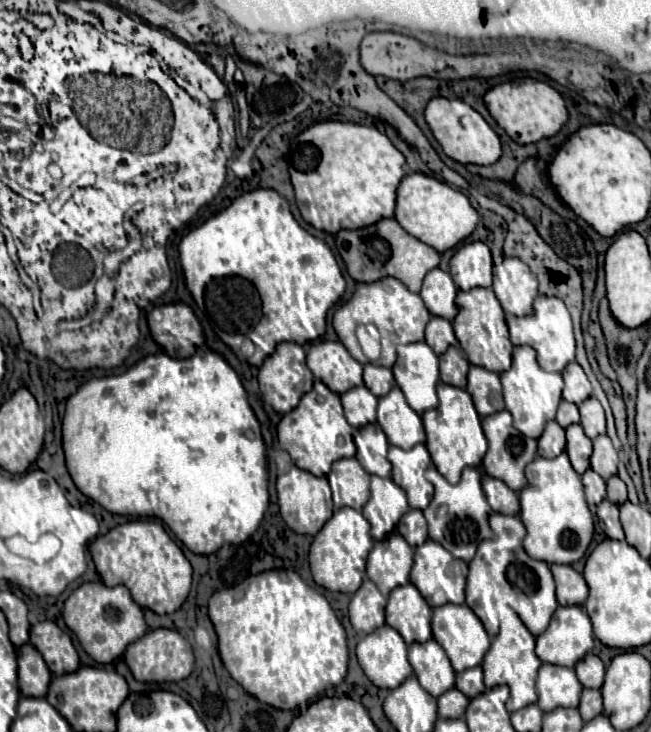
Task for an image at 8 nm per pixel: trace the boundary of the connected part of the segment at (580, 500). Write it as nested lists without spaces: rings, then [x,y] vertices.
[[[561,453],[555,459],[535,457],[525,467],[525,477],[527,477],[527,485],[519,491],[519,503],[521,503],[519,517],[527,529],[527,535],[523,539],[523,549],[533,559],[543,559],[549,565],[551,563],[575,563],[575,561],[579,561],[585,555],[585,551],[593,539],[593,515],[591,515],[587,501],[585,501],[585,495],[583,495],[581,475],[571,467],[567,453]]]

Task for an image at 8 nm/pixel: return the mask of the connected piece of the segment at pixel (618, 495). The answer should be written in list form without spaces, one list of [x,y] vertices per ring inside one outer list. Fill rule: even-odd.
[[[617,475],[607,479],[607,499],[615,505],[621,505],[627,501],[627,487]]]

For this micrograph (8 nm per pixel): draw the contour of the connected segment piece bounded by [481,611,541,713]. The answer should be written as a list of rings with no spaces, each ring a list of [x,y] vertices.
[[[509,611],[499,625],[499,633],[491,641],[491,647],[481,663],[483,675],[485,675],[485,687],[495,687],[495,685],[507,685],[511,695],[507,701],[507,711],[519,711],[531,703],[537,701],[537,691],[535,691],[535,679],[537,671],[541,667],[539,657],[535,655],[535,637],[527,631],[523,621]]]

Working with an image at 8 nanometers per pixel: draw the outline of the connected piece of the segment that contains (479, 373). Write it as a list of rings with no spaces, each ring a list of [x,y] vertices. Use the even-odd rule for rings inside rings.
[[[471,365],[467,375],[467,393],[473,397],[475,409],[479,411],[481,417],[505,409],[501,395],[501,381],[499,375],[493,371]]]

